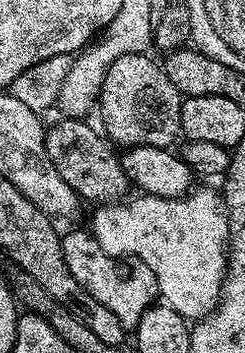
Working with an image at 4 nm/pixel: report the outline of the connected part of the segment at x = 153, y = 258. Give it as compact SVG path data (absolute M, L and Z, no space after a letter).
M199 188L177 198L132 195L118 202L100 204L91 216L89 231L105 254L145 262L157 278L162 303L168 304L189 322L198 322L219 303L223 279L227 276L227 213L220 193L211 188Z

